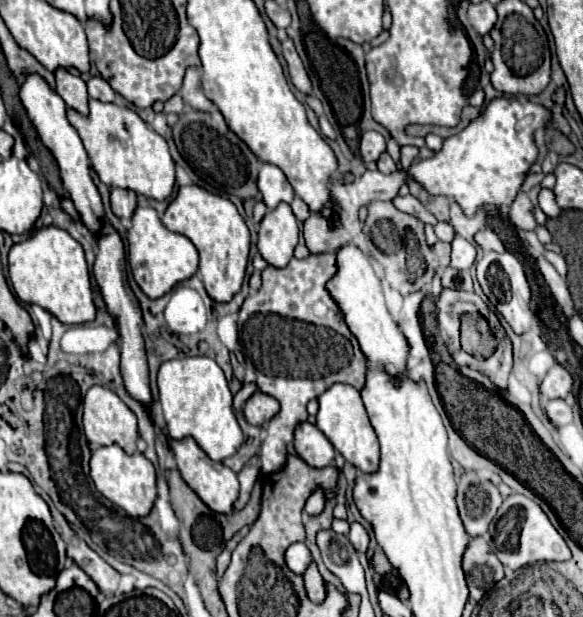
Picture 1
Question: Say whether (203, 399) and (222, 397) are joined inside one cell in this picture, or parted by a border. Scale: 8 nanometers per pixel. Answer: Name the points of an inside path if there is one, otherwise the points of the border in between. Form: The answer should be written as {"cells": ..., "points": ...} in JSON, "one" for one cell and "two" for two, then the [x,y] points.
{"cells":"one","points":[[214,404]]}

